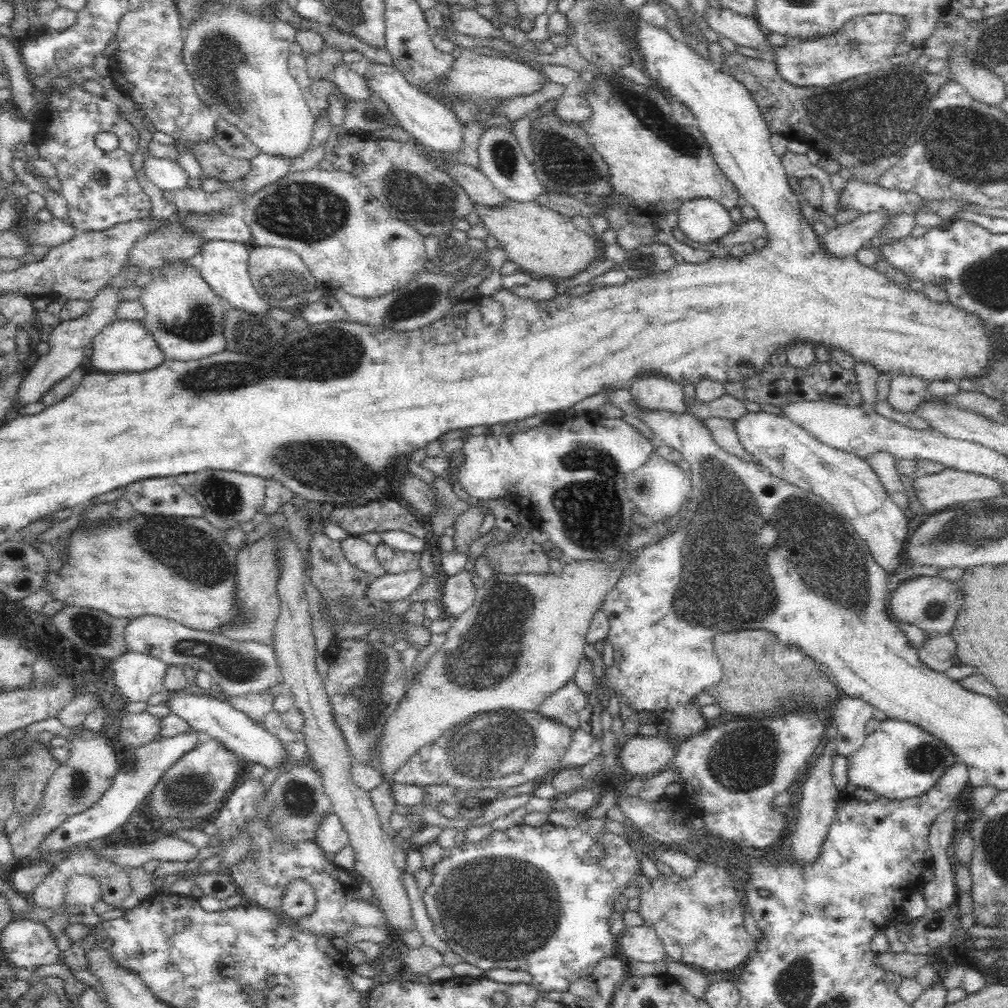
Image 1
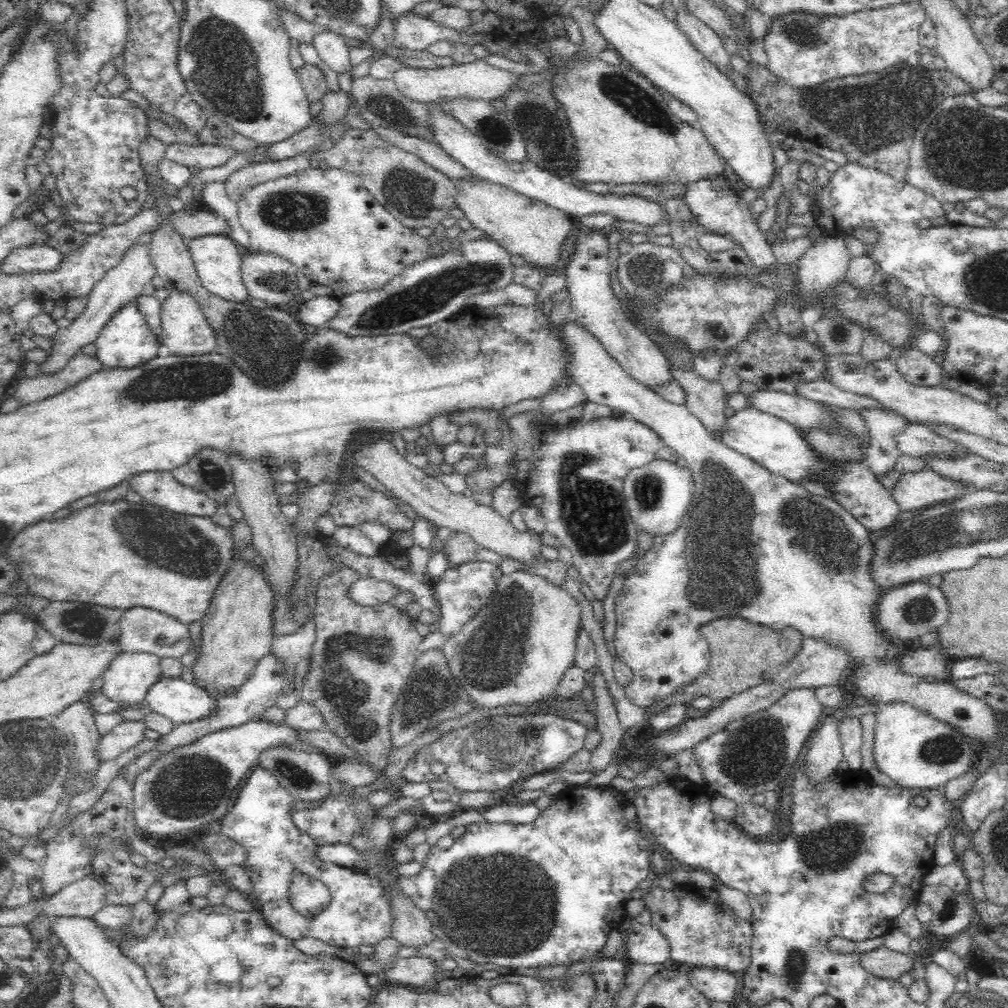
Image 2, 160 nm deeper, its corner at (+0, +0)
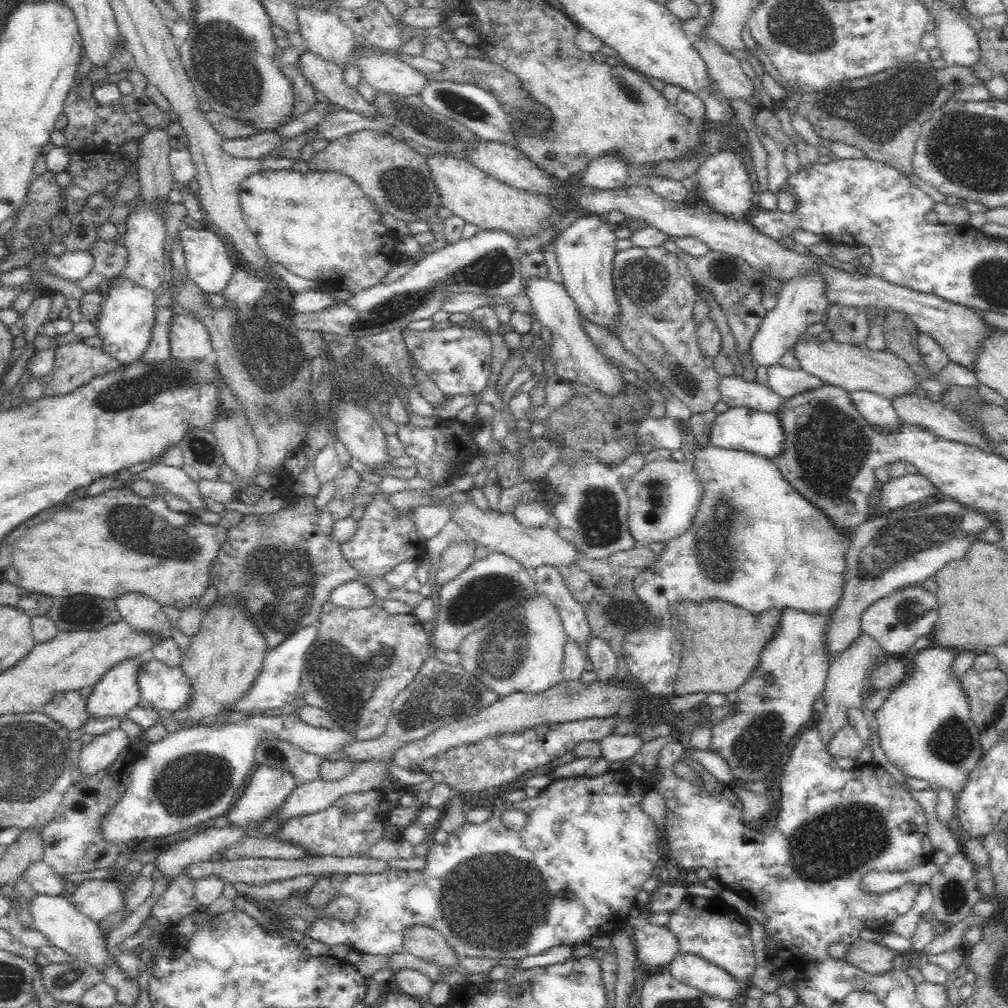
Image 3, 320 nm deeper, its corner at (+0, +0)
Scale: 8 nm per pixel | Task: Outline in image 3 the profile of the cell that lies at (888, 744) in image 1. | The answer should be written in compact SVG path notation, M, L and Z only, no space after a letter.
M930 644L925 650L918 651L918 654L912 658L912 670L910 670L910 676L906 676L905 681L901 682L898 688L895 688L888 694L887 698L883 702L882 706L875 712L875 717L878 722L878 734L879 743L881 744L882 750L884 750L884 756L888 758L888 762L906 778L916 778L916 780L924 780L924 782L930 782L930 789L938 788L948 788L958 794L960 792L966 778L968 778L971 770L977 765L977 762L982 756L982 748L980 745L980 734L982 732L976 726L976 723L971 719L971 708L969 707L969 701L964 691L959 685L958 677L954 676L952 673L952 661L957 656L957 653L952 652L950 649L944 649L936 647Z

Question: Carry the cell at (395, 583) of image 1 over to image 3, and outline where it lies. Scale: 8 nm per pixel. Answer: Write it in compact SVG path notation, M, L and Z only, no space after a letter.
M362 581L339 584L329 598L330 602L344 608L368 608L379 605L377 594Z

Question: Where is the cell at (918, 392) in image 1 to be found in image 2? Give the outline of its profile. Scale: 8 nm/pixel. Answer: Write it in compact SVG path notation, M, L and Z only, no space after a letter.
M917 347L904 352L894 361L896 372L904 381L918 387L936 387L943 382L943 368L934 361L933 356L928 356Z

